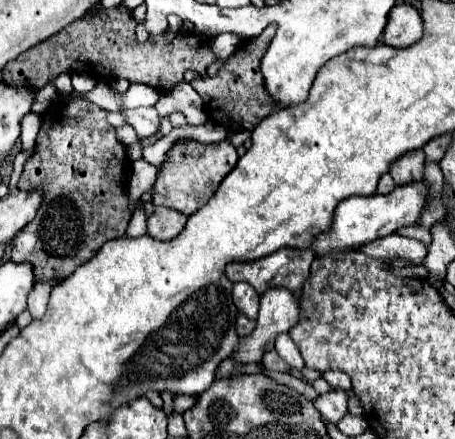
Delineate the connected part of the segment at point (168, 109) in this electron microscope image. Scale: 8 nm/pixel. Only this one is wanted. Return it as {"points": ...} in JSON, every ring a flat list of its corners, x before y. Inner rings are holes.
{"points":[[188,81,178,83,176,89,170,89,166,95,162,95,156,103,156,109,159,115,159,130,162,119,174,111,182,113,190,125,204,125,208,121,206,103]]}

